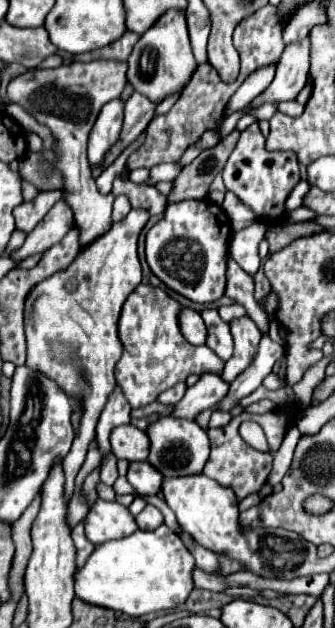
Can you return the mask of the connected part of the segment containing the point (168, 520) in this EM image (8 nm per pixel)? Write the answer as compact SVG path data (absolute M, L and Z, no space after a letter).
M151 497L151 499L145 499L147 503L153 503L155 507L159 507L159 510L161 510L163 516L164 516L164 523L172 530L174 533L177 533L179 530L179 524L176 520L175 514L167 503L165 501L161 501L159 497Z

